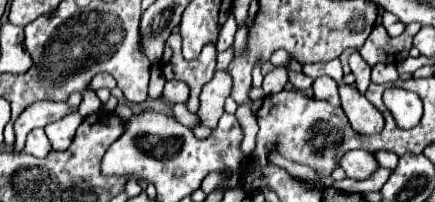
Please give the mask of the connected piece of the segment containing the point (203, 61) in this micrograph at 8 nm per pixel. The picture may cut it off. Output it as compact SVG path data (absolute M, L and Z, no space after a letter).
M178 33L168 37L166 49L170 53L170 59L166 61L164 67L170 67L172 79L184 81L190 87L190 97L184 105L188 107L190 113L198 113L200 91L212 79L216 69L216 47L214 43L208 43L196 61L186 61L180 53L180 45L182 45L182 37Z

